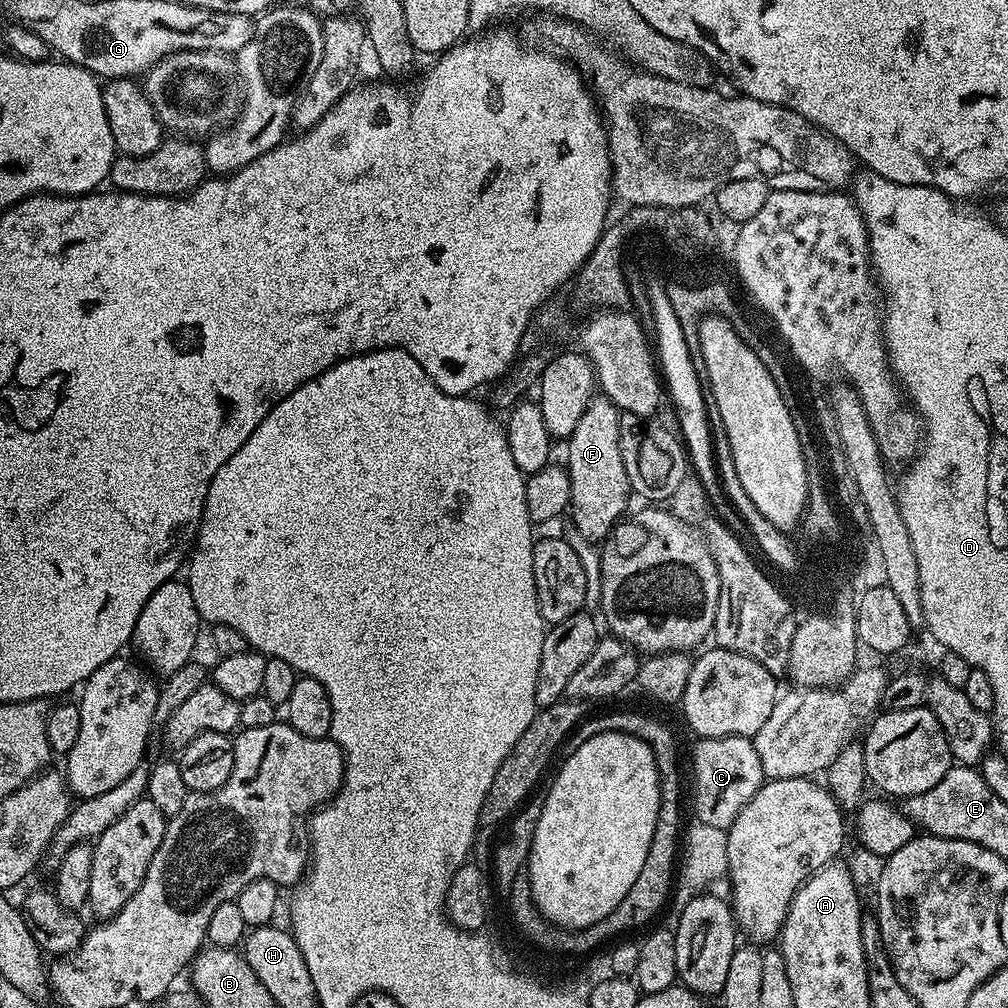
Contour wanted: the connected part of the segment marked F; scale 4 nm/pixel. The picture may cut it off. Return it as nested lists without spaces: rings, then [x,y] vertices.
[[[593,399],[586,414],[582,414],[578,426],[574,426],[574,434],[566,440],[566,467],[572,495],[570,517],[572,516],[572,524],[580,531],[584,540],[603,541],[629,511],[630,489],[626,478],[626,466],[622,466],[622,450],[618,450],[618,426],[621,415],[620,409],[611,400]]]

